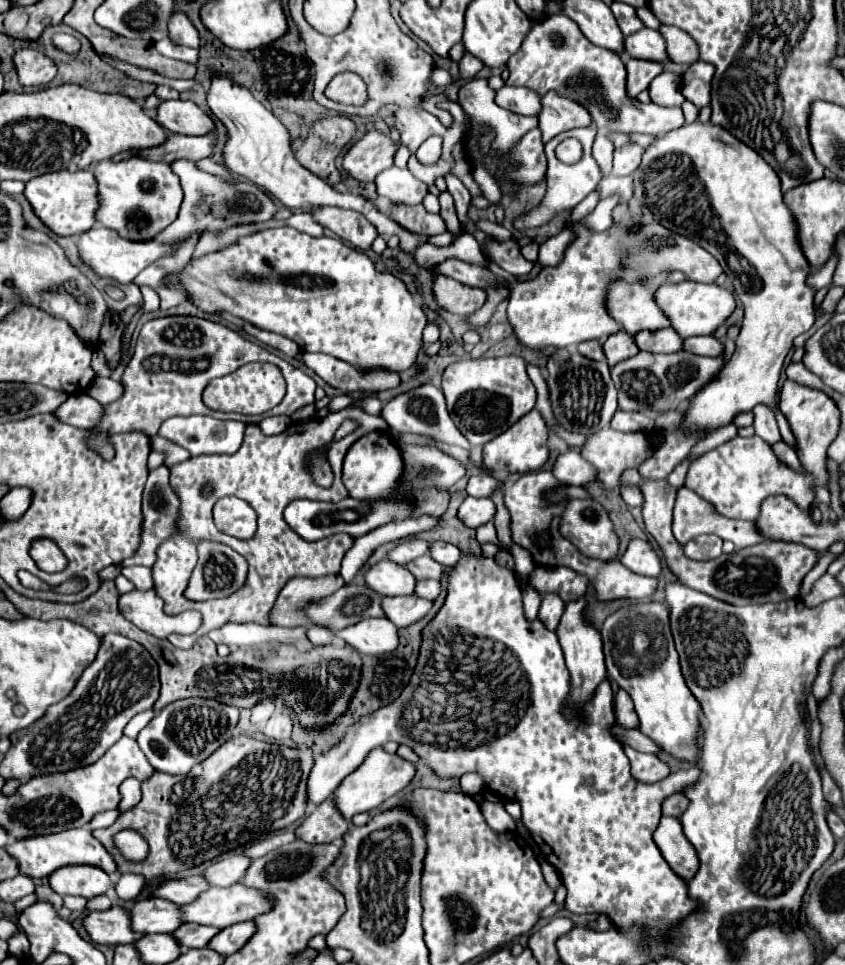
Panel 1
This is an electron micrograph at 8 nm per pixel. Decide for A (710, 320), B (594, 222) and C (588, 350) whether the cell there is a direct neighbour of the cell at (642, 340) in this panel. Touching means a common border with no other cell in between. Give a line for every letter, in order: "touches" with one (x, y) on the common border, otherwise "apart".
A: touches (676, 332)
B: apart
C: apart

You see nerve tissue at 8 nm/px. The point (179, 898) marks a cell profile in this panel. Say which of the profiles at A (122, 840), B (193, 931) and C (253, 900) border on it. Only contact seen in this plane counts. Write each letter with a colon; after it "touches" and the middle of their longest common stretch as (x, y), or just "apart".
A: apart
B: apart
C: touches (195, 897)

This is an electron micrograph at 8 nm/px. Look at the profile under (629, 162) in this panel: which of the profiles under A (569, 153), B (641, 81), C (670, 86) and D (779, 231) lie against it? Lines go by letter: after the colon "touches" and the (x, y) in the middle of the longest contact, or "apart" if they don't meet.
A: apart
B: apart
C: apart
D: touches (641, 156)

